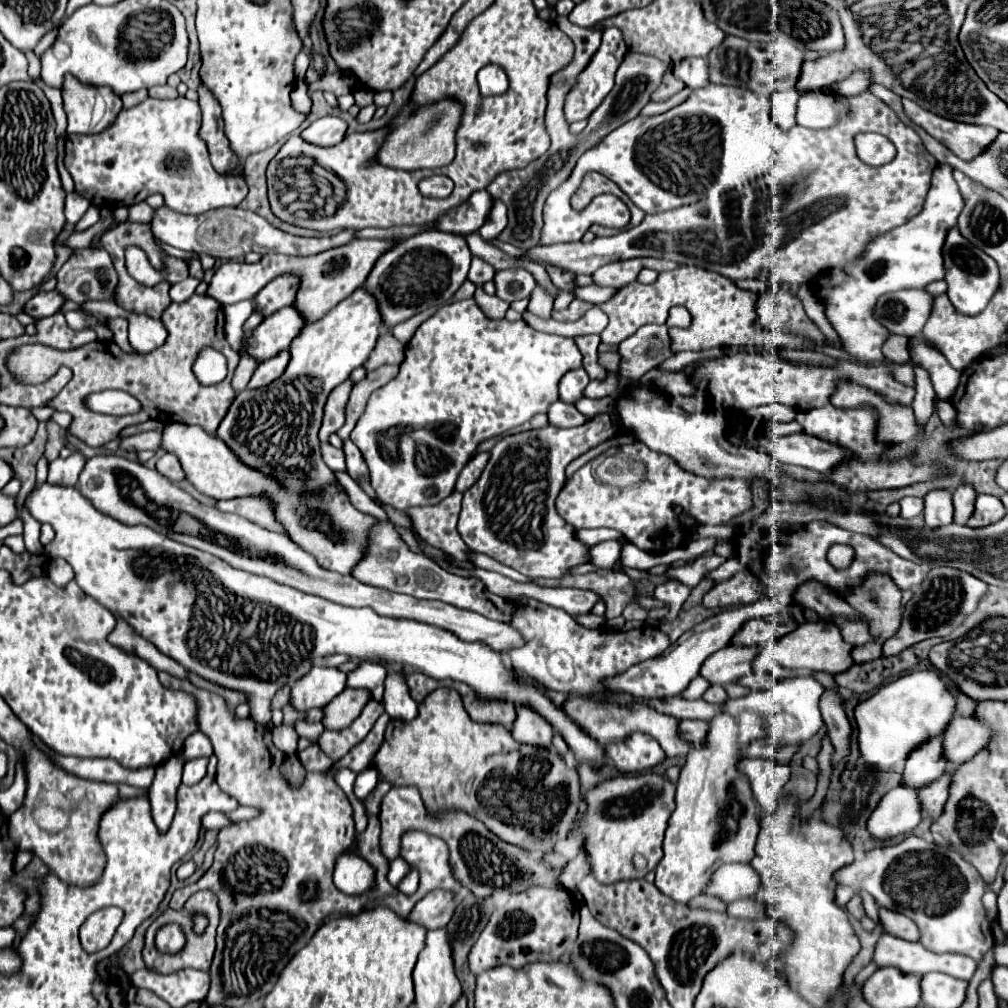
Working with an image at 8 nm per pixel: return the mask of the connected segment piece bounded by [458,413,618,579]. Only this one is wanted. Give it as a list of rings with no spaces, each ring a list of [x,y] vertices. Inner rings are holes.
[[[600,413],[582,427],[560,429],[554,425],[546,425],[544,429],[532,429],[532,431],[522,431],[516,435],[502,437],[490,449],[488,465],[484,467],[476,485],[464,493],[460,521],[458,521],[458,533],[462,537],[462,541],[468,545],[470,551],[490,555],[492,559],[500,561],[506,567],[516,569],[518,573],[522,573],[530,579],[564,577],[570,573],[572,567],[590,563],[588,545],[578,539],[576,529],[572,525],[564,523],[564,519],[560,519],[560,515],[556,515],[554,501],[566,481],[564,471],[566,471],[568,463],[578,459],[592,447],[612,439],[616,433],[618,433],[616,416]]]

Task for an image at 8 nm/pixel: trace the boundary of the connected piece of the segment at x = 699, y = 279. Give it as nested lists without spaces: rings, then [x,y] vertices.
[[[678,267],[676,271],[660,273],[658,279],[650,285],[644,283],[630,283],[622,287],[610,301],[602,303],[600,309],[610,317],[608,327],[602,331],[602,343],[618,345],[620,341],[628,339],[646,323],[666,323],[668,311],[674,305],[682,305],[690,311],[692,323],[686,329],[670,327],[670,339],[674,353],[680,351],[702,351],[712,347],[730,347],[730,345],[790,345],[792,349],[816,347],[808,343],[808,339],[784,335],[784,333],[770,333],[770,331],[756,331],[756,293],[738,289],[730,279],[724,279],[712,271],[704,271],[698,267]]]

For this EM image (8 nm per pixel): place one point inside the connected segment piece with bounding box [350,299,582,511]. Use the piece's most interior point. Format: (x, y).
(466, 378)

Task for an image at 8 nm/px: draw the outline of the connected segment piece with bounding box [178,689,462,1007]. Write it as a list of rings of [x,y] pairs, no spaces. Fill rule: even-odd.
[[[198,689],[198,707],[200,731],[210,739],[213,754],[218,758],[216,783],[234,797],[239,805],[260,811],[258,817],[242,821],[240,829],[220,829],[212,867],[202,875],[200,881],[178,891],[186,893],[186,899],[188,889],[212,889],[218,895],[222,917],[216,937],[216,955],[210,967],[212,987],[206,997],[210,1007],[238,1007],[270,993],[284,965],[332,915],[356,915],[366,909],[366,905],[374,907],[374,903],[382,903],[406,917],[426,893],[434,889],[450,889],[456,893],[462,889],[462,883],[452,873],[448,847],[442,839],[418,831],[410,831],[402,836],[400,857],[416,867],[418,872],[420,867],[418,891],[414,895],[404,895],[386,879],[388,861],[384,855],[380,855],[378,817],[372,815],[368,819],[364,833],[356,835],[354,831],[352,807],[336,783],[336,771],[346,767],[354,773],[362,773],[372,767],[372,757],[380,749],[386,725],[390,721],[386,713],[380,715],[366,739],[352,747],[348,755],[344,755],[324,773],[308,771],[300,787],[294,787],[288,785],[280,771],[286,755],[274,747],[272,735],[266,727],[258,725],[254,719],[238,719],[228,709],[224,697],[206,689]],[[349,847],[369,848],[356,854],[368,861],[376,871],[374,889],[362,895],[346,895],[332,883],[336,859]]]

